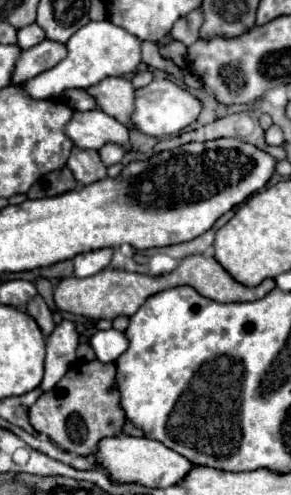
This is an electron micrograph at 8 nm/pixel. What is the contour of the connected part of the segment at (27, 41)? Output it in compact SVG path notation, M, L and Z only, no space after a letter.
M31 23L31 25L23 27L23 29L19 29L17 45L19 45L21 49L29 49L29 47L41 43L43 39L45 39L45 31L43 31L37 23Z

